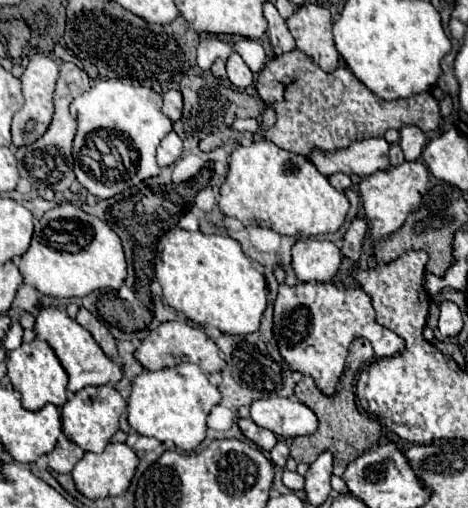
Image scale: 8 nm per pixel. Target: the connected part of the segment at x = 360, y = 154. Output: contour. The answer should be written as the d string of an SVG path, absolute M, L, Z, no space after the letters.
M384 138L352 142L348 148L338 148L332 152L314 148L310 160L324 176L332 176L336 172L344 172L348 176L370 176L372 172L386 170L390 166L388 142Z

